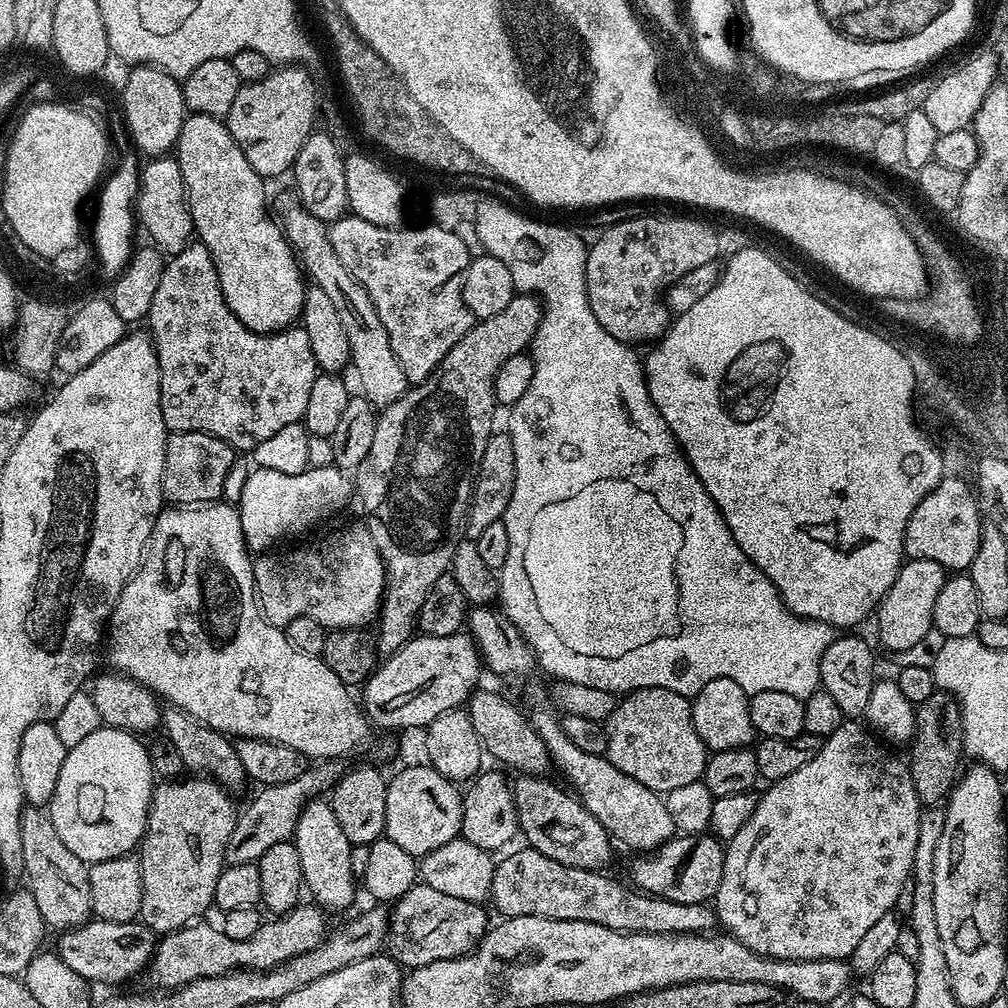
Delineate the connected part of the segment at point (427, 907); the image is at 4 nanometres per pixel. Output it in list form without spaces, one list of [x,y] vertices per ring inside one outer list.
[[[418,882],[401,900],[391,905],[387,947],[392,947],[390,952],[396,963],[408,970],[465,956],[480,943],[490,927],[484,910],[479,904],[441,894]]]

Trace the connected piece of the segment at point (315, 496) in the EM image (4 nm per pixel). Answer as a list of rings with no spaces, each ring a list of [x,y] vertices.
[[[253,467],[248,473],[246,484],[238,507],[242,534],[249,549],[256,554],[264,554],[275,549],[279,540],[287,536],[300,536],[311,530],[315,524],[331,518],[348,504],[348,495],[354,492],[341,469],[309,467],[302,474],[278,474],[278,470]]]

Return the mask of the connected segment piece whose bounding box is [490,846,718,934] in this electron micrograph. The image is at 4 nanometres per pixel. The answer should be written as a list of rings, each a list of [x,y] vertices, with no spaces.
[[[527,846],[521,848],[521,852],[506,857],[504,861],[501,859],[494,870],[490,904],[501,912],[501,917],[541,916],[555,920],[594,922],[610,930],[642,934],[708,934],[717,927],[715,907],[708,904],[683,904],[670,902],[661,896],[649,896],[635,886],[611,880],[604,876],[608,874],[603,871],[571,868],[546,858],[546,854],[538,850]]]

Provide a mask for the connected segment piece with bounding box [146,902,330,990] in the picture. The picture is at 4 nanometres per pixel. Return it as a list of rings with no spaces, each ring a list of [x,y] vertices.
[[[304,902],[283,913],[279,918],[261,923],[254,934],[245,940],[235,940],[224,933],[223,927],[205,922],[193,922],[177,932],[170,932],[159,937],[156,951],[148,962],[146,977],[156,990],[171,990],[180,988],[202,978],[225,976],[228,972],[237,970],[251,970],[267,972],[270,968],[277,968],[290,958],[308,952],[315,944],[324,941],[330,925],[325,909],[312,902]]]

